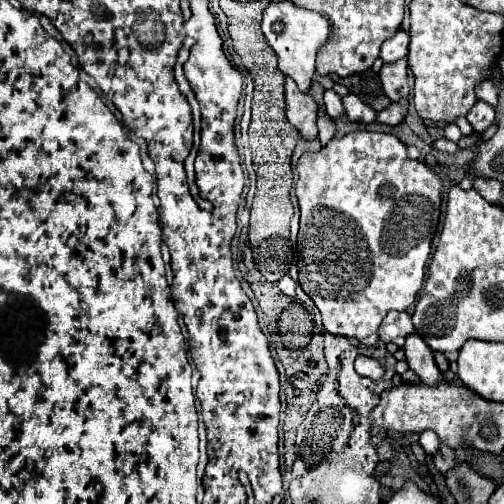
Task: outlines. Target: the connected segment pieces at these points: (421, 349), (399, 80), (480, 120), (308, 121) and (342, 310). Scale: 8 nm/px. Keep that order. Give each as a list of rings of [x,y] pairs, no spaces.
[[[417,333],[407,335],[403,351],[407,355],[405,361],[409,363],[409,369],[413,369],[421,377],[423,383],[437,385],[439,381],[443,381],[443,375],[433,361],[433,351],[427,347],[427,343]]]
[[[399,59],[393,63],[385,63],[383,69],[379,71],[383,91],[391,101],[399,101],[401,97],[409,95],[409,85],[407,85],[407,59]]]
[[[477,101],[467,113],[467,119],[475,131],[485,131],[495,121],[495,107],[485,101]]]
[[[291,77],[285,79],[285,101],[287,101],[287,119],[293,127],[299,129],[303,139],[317,137],[317,103],[309,93],[297,89]]]
[[[353,131],[341,139],[331,139],[321,151],[317,153],[303,153],[297,161],[297,183],[295,183],[295,195],[299,199],[301,207],[301,229],[299,229],[299,283],[303,291],[315,301],[317,309],[323,315],[323,327],[329,333],[343,335],[343,337],[355,337],[359,343],[371,347],[377,343],[377,327],[387,315],[387,311],[407,311],[409,305],[415,301],[425,275],[425,263],[431,251],[431,241],[437,231],[439,213],[441,213],[441,179],[423,163],[417,159],[407,157],[405,145],[389,133],[371,133],[371,131]]]

